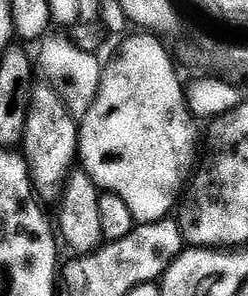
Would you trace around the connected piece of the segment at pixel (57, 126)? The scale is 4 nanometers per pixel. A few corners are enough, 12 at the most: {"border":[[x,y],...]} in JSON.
{"border":[[53,87],[33,88],[20,151],[39,196],[78,159],[79,120]]}

